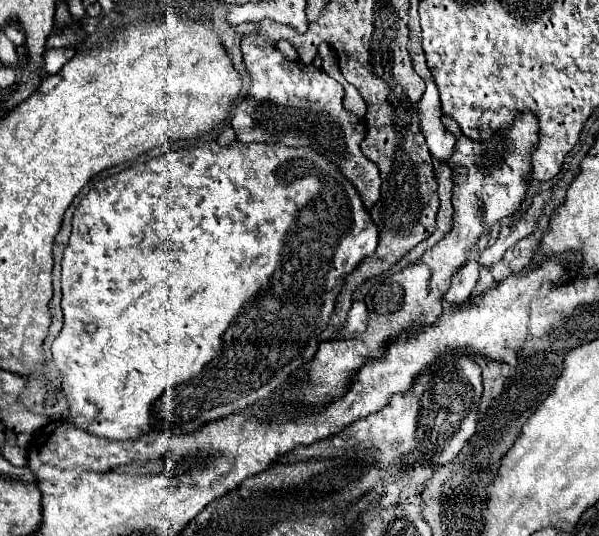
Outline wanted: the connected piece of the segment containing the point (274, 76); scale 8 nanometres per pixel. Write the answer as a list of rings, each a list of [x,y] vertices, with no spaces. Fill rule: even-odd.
[[[245,37],[241,41],[241,51],[253,83],[249,95],[235,107],[235,115],[231,115],[231,127],[235,129],[237,141],[311,147],[341,169],[341,173],[359,191],[363,205],[371,209],[381,195],[381,177],[377,165],[359,149],[367,135],[365,121],[343,107],[341,83],[315,65],[287,61],[277,45],[269,43],[269,39]]]

